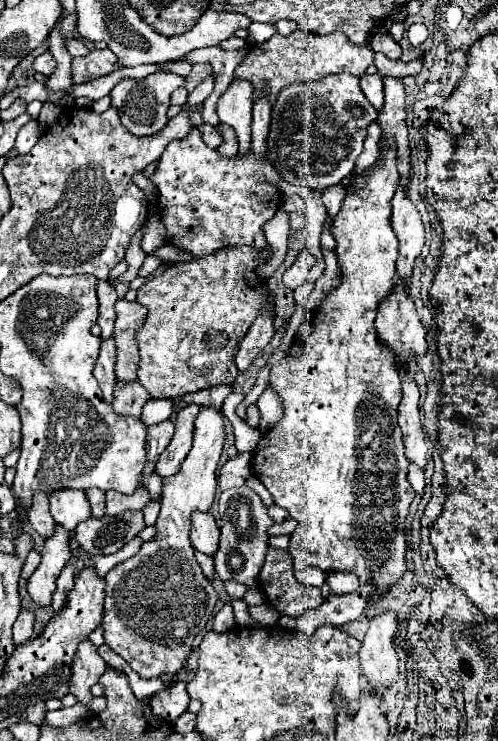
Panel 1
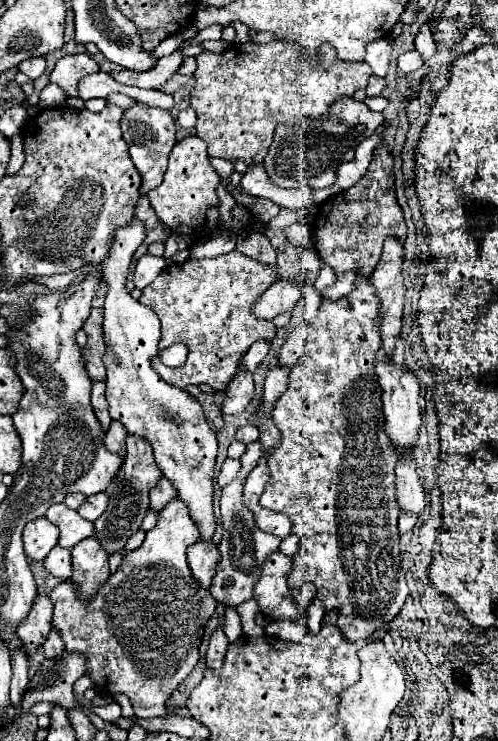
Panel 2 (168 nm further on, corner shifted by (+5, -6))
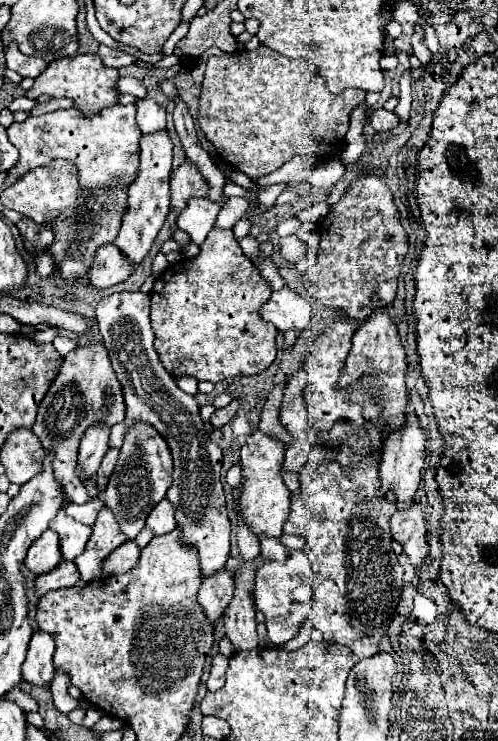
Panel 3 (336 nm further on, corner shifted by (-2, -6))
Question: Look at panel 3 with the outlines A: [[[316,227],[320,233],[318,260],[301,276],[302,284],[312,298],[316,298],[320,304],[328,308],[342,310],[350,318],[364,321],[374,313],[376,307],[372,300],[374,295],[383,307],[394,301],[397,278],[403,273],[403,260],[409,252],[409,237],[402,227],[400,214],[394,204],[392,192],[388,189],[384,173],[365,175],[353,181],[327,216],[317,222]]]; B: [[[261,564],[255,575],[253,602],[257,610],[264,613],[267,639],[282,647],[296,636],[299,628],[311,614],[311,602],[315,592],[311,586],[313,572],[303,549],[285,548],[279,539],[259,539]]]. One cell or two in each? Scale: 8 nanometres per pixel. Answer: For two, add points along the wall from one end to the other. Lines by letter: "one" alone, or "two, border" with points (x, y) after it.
A: one
B: one

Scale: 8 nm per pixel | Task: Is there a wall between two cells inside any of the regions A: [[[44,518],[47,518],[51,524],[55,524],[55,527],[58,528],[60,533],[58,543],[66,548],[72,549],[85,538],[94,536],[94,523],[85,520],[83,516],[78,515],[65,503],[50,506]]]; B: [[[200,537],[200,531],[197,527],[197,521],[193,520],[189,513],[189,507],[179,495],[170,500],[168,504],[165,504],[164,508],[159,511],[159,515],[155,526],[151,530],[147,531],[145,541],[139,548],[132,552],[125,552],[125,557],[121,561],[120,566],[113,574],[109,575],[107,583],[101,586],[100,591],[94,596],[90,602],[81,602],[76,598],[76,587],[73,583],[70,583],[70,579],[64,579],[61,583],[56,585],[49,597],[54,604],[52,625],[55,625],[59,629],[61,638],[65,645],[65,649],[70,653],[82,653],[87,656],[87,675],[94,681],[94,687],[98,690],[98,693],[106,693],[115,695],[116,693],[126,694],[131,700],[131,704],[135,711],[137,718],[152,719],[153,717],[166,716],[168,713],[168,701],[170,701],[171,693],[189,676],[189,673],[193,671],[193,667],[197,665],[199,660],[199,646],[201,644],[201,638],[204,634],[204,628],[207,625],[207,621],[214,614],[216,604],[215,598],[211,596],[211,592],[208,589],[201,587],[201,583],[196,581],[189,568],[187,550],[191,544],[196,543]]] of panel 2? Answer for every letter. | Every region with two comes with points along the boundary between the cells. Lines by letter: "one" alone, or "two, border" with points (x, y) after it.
A: one
B: one

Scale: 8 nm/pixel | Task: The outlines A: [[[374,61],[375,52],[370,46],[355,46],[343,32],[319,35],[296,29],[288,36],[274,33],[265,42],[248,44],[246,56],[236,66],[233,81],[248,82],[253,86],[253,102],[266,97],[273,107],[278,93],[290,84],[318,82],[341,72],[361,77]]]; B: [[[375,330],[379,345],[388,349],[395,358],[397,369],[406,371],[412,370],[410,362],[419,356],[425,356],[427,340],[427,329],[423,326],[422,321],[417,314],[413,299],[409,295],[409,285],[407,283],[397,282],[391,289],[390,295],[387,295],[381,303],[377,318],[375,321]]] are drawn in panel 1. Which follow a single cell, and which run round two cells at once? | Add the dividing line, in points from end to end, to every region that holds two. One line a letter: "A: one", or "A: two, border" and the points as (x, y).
A: one
B: one

